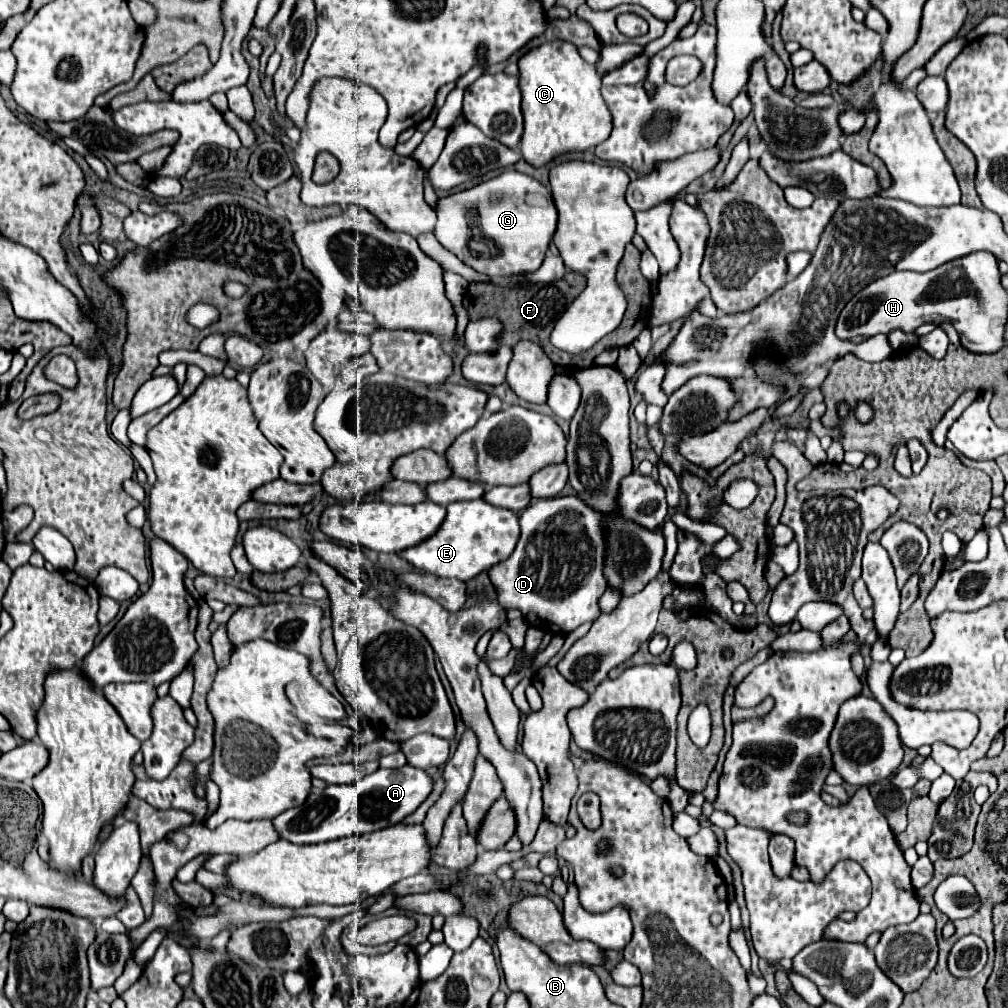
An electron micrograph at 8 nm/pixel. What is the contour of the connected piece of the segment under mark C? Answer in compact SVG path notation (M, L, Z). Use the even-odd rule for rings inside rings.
M565 40L545 42L519 58L521 110L525 132L521 154L531 166L543 166L553 156L571 150L593 150L611 132L611 114L601 98L601 76L587 64L575 44Z

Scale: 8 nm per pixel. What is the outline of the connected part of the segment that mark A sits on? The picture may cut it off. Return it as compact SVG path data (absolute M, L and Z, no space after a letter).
M403 766L397 770L379 768L375 774L365 776L359 784L337 786L329 784L321 792L311 792L305 804L285 810L281 816L275 816L273 828L279 838L289 840L293 844L321 844L353 834L375 832L393 824L399 824L405 816L413 814L417 806L429 796L433 788L433 780L425 774L425 770Z

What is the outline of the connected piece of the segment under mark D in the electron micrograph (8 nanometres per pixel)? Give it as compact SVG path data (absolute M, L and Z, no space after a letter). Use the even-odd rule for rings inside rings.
M561 496L561 498L533 500L531 506L523 510L519 524L521 524L521 536L519 536L517 548L511 552L511 556L497 562L489 570L489 578L497 588L499 604L505 610L519 608L531 626L537 626L561 636L573 632L583 622L595 620L599 616L597 600L607 588L607 580L603 574L605 516L601 516L599 512L593 512L593 508L589 508L589 504L585 504L579 496ZM551 530L565 530L565 532L559 532L559 536L553 536Z

